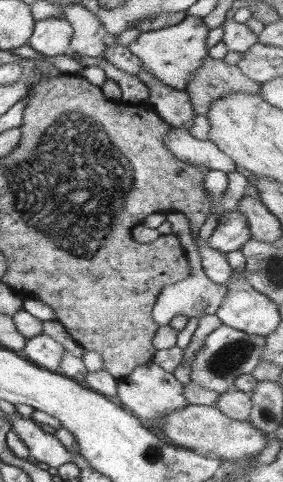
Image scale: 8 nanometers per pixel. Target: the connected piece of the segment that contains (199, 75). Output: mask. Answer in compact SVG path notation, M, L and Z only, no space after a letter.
M205 57L203 64L193 71L187 81L194 112L201 116L209 114L210 104L232 92L260 94L260 83L245 76L237 65L227 64L223 59Z

